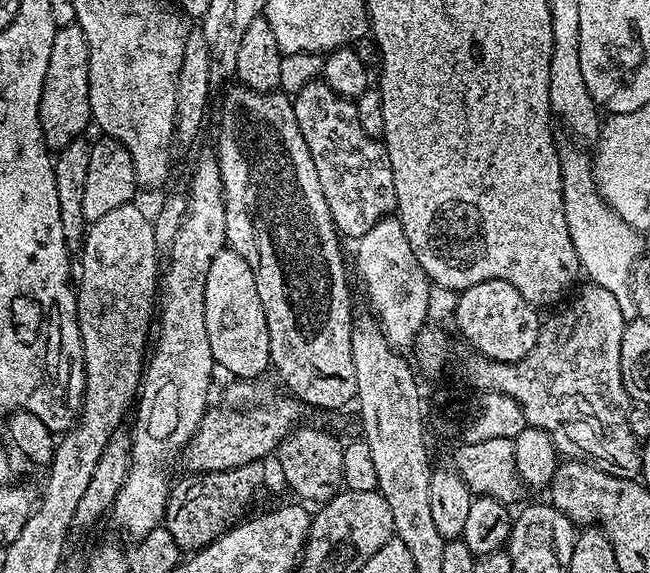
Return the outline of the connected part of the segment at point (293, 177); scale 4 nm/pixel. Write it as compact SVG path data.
M239 82L233 83L233 85L233 88L225 87L223 89L223 91L225 90L224 97L220 100L220 113L216 116L214 155L224 183L226 244L229 249L241 255L249 263L250 270L253 271L255 285L258 286L259 301L262 302L263 313L266 316L266 327L269 331L271 367L280 371L281 380L292 391L289 393L309 409L340 408L343 404L348 403L351 405L356 398L354 358L352 357L354 311L352 312L352 300L348 297L348 278L344 274L344 260L340 254L340 243L342 242L336 228L332 225L332 215L326 206L326 194L322 194L322 182L318 182L318 170L314 170L314 158L310 158L310 150L306 146L306 138L302 138L302 130L298 130L292 100L283 91L259 92L258 90L250 90L245 84Z

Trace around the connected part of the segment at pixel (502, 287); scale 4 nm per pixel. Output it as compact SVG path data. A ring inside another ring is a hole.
M487 280L463 289L456 300L456 324L462 335L468 339L469 349L475 350L487 360L518 362L534 350L542 323L537 309L510 282Z

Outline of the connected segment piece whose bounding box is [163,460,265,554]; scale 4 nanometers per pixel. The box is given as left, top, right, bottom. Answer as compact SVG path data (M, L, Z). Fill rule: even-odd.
M255 460L230 470L188 474L183 477L185 480L180 480L177 484L175 481L171 485L163 523L181 550L192 554L205 548L211 540L217 540L245 515L244 507L264 484L264 466L261 461Z

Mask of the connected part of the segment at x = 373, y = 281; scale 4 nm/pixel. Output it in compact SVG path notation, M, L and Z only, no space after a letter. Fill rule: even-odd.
M395 215L385 216L360 240L355 241L356 276L364 287L364 296L368 299L371 315L380 324L392 347L397 350L411 349L416 335L426 327L424 320L428 316L428 275L422 270L410 242L406 242L406 230L402 230Z

